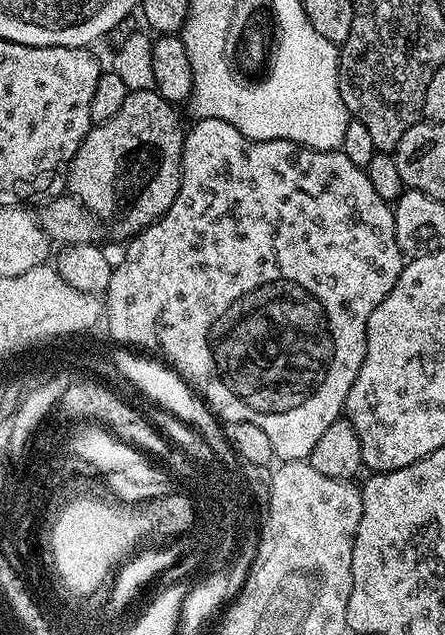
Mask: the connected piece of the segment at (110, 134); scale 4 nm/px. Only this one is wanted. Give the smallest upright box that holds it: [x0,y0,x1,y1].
[67,89,185,241]

